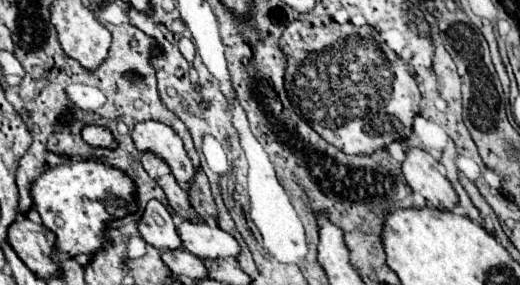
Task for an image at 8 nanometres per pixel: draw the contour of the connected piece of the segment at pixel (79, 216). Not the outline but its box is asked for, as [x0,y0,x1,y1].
[30,161,136,257]

